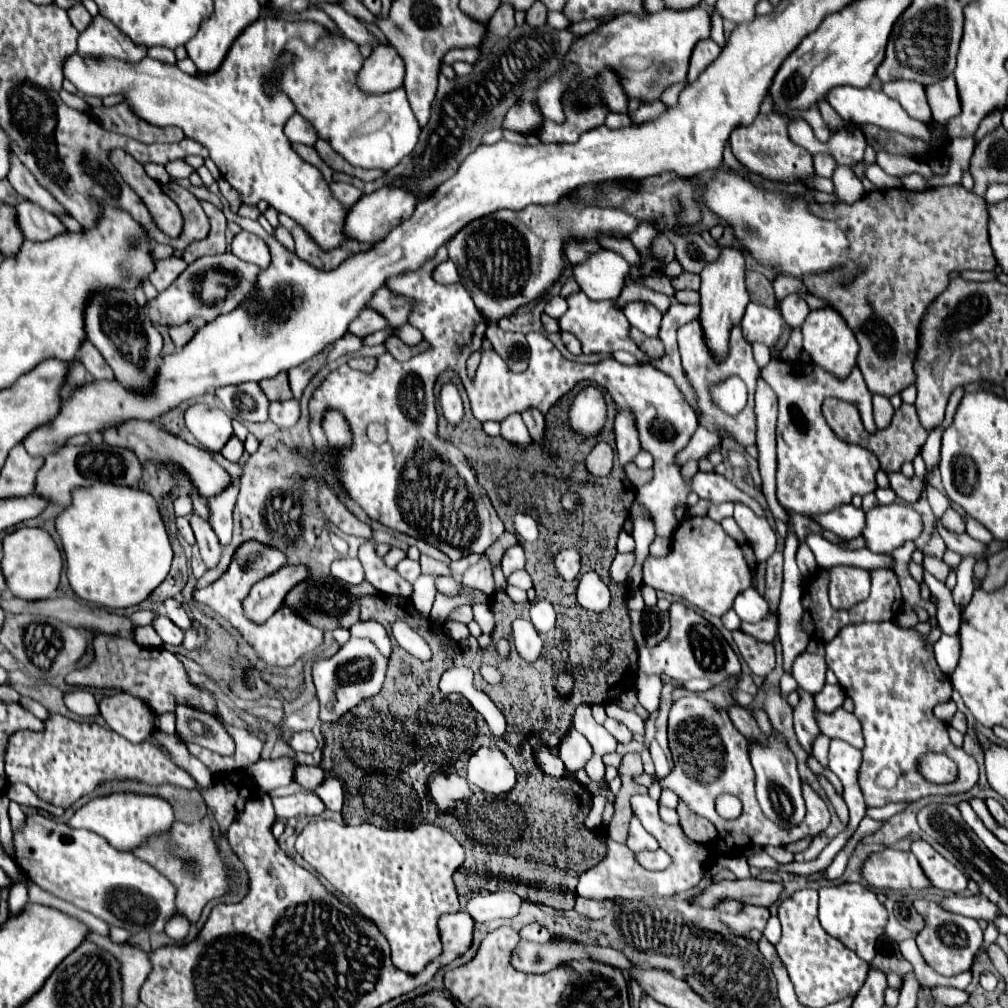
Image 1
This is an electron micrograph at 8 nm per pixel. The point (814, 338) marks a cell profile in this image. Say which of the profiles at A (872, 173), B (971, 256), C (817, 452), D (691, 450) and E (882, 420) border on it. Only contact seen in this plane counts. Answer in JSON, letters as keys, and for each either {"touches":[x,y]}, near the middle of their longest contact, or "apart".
{"A":"apart","B":{"touches":[851,331]},"C":{"touches":[831,374]},"D":"apart","E":"apart"}

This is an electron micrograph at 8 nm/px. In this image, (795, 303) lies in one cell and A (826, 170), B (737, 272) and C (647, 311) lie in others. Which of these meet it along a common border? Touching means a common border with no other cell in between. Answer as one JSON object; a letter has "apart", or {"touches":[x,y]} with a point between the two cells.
{"A":"apart","B":"apart","C":"apart"}

